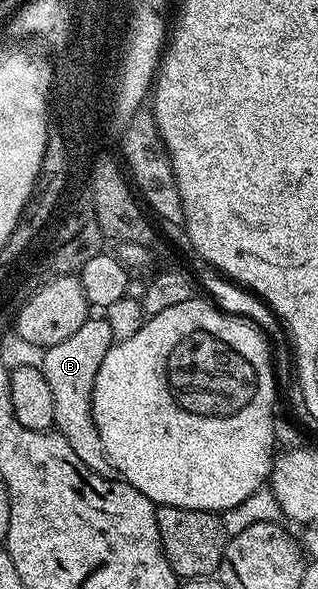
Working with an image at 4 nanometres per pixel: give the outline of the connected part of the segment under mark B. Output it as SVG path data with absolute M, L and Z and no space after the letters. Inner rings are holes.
M88 318L80 330L75 330L64 338L64 342L56 342L51 348L41 353L40 367L48 382L48 390L52 390L52 410L54 411L54 428L72 446L76 458L101 476L115 475L112 462L104 450L104 442L100 442L100 430L94 421L94 383L100 370L100 362L104 362L104 354L116 341L112 334L112 326L104 318Z

